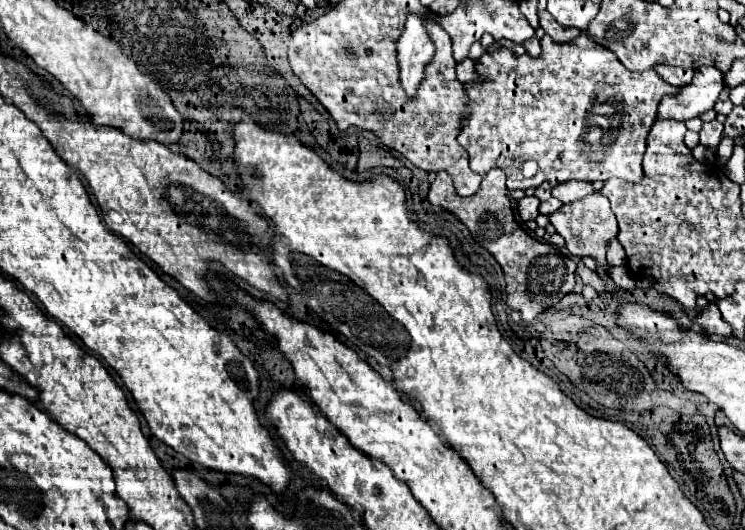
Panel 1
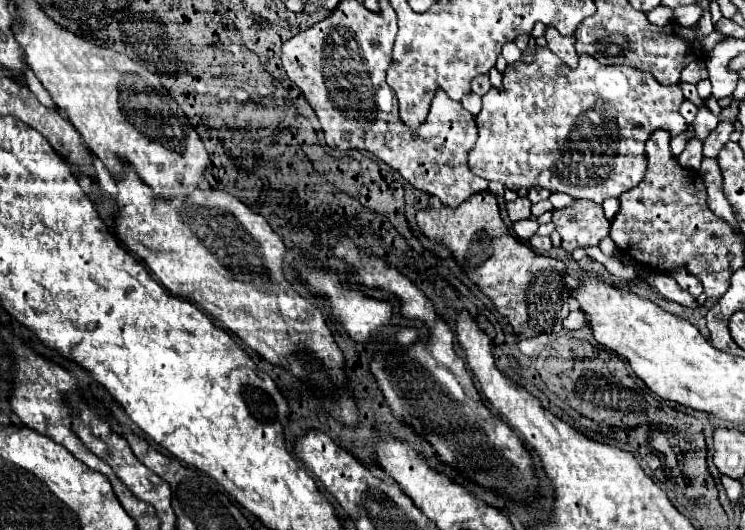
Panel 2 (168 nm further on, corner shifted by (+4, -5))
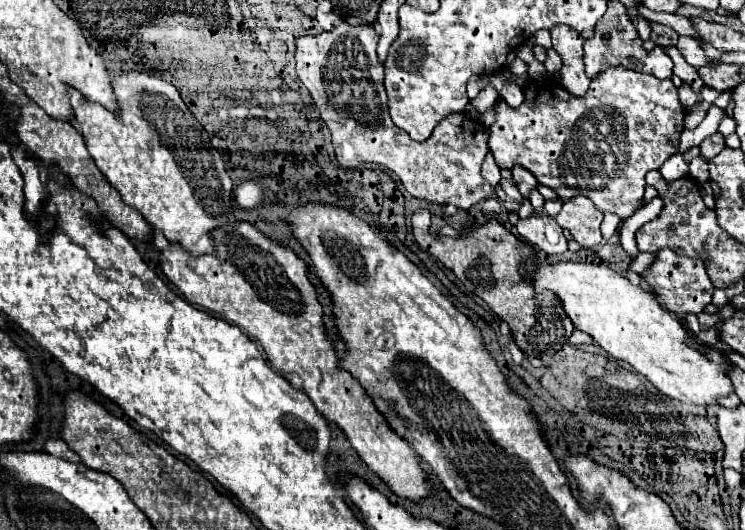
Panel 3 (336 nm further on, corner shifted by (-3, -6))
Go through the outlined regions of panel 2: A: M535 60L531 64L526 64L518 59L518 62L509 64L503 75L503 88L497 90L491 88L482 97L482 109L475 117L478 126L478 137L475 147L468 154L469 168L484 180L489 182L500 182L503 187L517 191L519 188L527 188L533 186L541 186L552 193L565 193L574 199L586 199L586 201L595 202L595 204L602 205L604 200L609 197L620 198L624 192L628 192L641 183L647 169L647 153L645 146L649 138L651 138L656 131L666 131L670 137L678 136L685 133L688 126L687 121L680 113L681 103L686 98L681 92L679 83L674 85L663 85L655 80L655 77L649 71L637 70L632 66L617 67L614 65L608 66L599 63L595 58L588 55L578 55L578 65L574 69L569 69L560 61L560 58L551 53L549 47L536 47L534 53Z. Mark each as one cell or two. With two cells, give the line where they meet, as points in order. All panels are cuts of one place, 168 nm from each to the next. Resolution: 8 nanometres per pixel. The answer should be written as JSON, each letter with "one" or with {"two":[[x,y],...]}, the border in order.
{"A":"one"}

